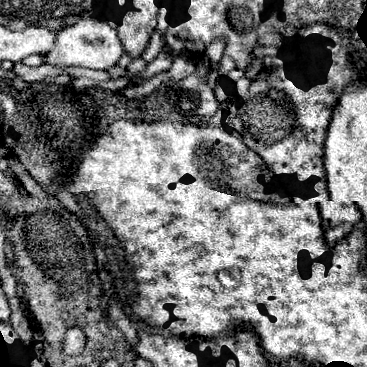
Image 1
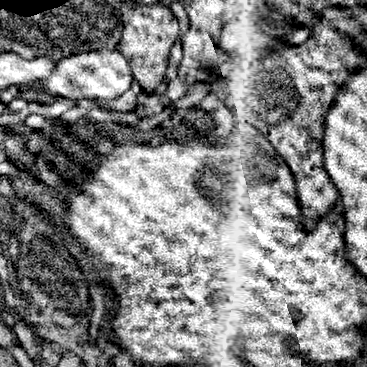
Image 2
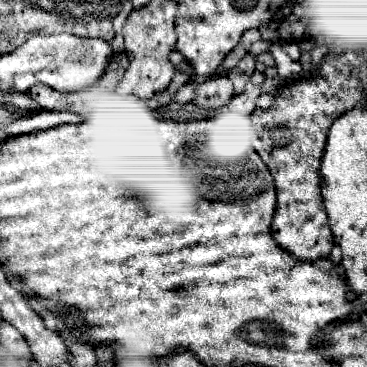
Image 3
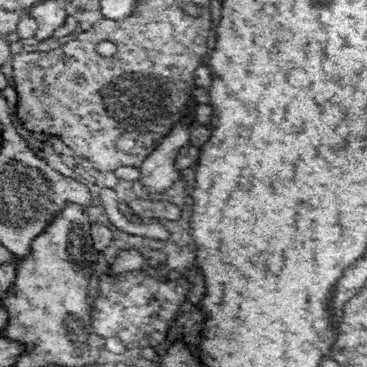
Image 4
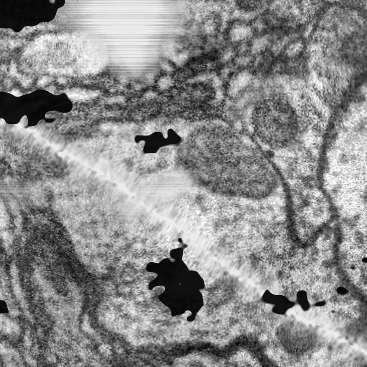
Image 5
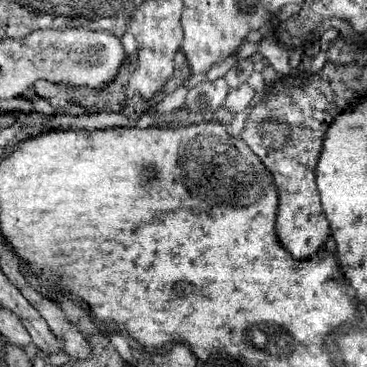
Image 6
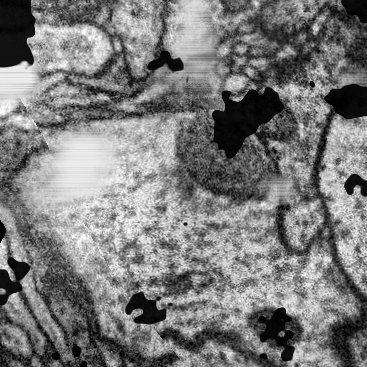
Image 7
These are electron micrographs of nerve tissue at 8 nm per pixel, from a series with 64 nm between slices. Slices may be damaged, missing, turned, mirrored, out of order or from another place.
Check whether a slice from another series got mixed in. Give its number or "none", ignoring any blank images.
4

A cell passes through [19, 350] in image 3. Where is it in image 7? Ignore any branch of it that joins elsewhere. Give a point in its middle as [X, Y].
[17, 343]

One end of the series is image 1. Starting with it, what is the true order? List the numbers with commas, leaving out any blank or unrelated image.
1, 2, 5, 7, 6, 3

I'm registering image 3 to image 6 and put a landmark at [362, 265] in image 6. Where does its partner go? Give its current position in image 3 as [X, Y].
[366, 267]

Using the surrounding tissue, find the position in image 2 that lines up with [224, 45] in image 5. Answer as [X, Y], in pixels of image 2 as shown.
[223, 45]

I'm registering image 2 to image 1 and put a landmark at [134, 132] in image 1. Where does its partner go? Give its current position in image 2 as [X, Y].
[144, 157]

